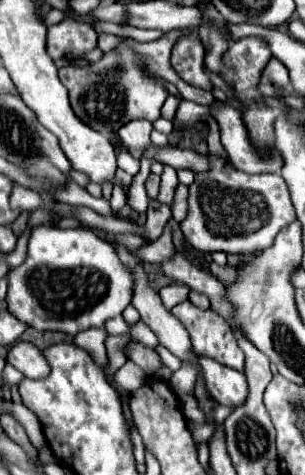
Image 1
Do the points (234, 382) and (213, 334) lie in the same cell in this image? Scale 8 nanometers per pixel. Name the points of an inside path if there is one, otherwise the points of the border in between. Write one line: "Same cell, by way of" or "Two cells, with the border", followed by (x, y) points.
Two cells, with the border (198, 357), (208, 357), (214, 359), (216, 362), (219, 362), (221, 365), (224, 365), (225, 367), (236, 369), (240, 372), (244, 372)

